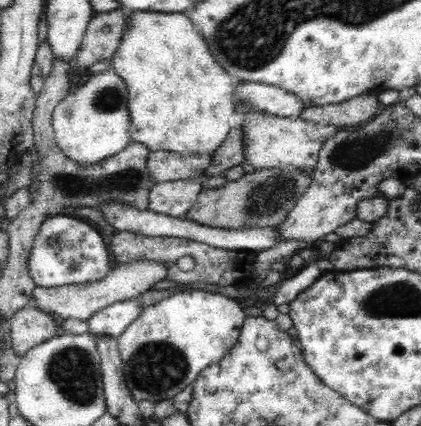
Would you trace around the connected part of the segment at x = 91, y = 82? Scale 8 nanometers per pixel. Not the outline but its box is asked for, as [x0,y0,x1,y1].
[52,67,131,167]

